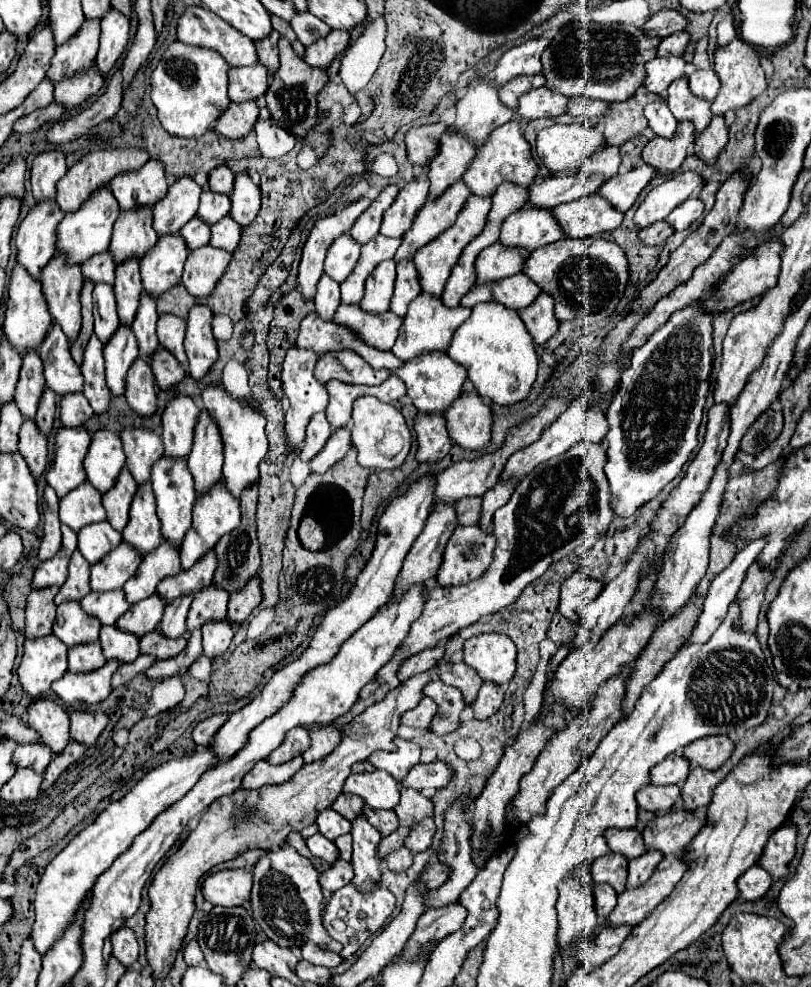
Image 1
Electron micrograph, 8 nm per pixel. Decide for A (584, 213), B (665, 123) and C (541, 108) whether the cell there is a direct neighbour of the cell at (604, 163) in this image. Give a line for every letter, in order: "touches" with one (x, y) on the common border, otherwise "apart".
A: apart
B: apart
C: apart

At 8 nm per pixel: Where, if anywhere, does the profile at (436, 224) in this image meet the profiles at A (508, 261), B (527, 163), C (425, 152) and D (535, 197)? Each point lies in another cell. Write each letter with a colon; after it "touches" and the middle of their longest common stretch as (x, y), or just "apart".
A: apart
B: touches (467, 187)
C: apart
D: apart

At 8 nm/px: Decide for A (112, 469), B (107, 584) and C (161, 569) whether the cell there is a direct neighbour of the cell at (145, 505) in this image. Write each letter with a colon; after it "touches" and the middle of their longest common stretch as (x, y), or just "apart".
A: apart
B: touches (133, 548)
C: touches (154, 550)

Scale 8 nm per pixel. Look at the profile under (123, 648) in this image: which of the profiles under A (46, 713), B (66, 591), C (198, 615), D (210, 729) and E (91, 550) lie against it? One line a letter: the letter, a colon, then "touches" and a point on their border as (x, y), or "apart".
A: apart
B: apart
C: apart
D: apart
E: apart

